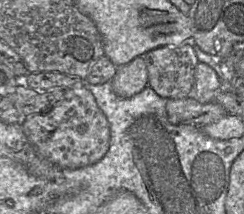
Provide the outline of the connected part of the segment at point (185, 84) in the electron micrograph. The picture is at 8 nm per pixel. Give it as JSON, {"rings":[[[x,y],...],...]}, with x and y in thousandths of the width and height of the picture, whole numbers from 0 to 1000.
{"rings":[[[754,201],[738,215],[664,215],[578,257],[598,294],[607,402],[676,463],[779,453],[799,388],[799,327],[816,294],[795,224]]]}

